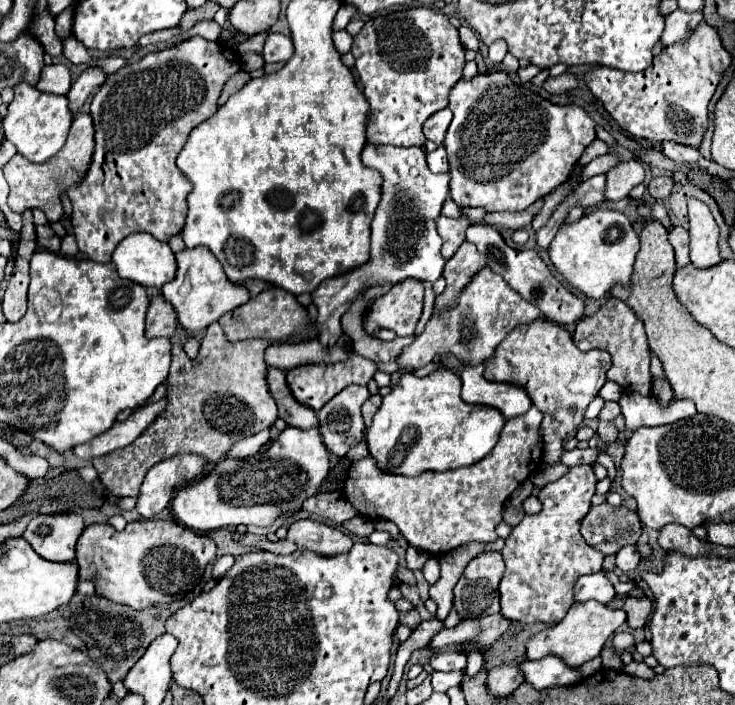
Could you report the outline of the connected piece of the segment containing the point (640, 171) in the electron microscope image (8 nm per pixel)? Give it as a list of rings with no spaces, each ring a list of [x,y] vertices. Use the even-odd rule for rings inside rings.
[[[620,162],[606,172],[606,200],[622,200],[628,192],[644,182],[644,168],[640,162]]]

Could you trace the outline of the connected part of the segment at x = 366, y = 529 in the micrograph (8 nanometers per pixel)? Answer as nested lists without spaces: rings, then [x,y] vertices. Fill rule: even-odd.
[[[356,516],[356,518],[348,520],[348,522],[344,522],[344,530],[350,532],[350,534],[354,534],[354,536],[358,536],[358,538],[366,538],[374,530],[374,524],[368,518]]]

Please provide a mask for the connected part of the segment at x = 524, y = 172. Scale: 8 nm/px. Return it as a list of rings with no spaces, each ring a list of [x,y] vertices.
[[[506,72],[478,74],[472,80],[460,78],[450,92],[450,110],[454,118],[444,140],[452,176],[450,196],[458,206],[480,206],[486,212],[522,212],[548,196],[570,178],[582,152],[596,138],[594,122],[580,106],[550,104],[530,88],[518,86]]]

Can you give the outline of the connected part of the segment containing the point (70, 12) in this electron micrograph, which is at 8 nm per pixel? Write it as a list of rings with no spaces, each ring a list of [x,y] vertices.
[[[74,6],[66,8],[58,18],[55,18],[55,31],[61,39],[68,38],[72,34],[72,16],[74,16]]]

